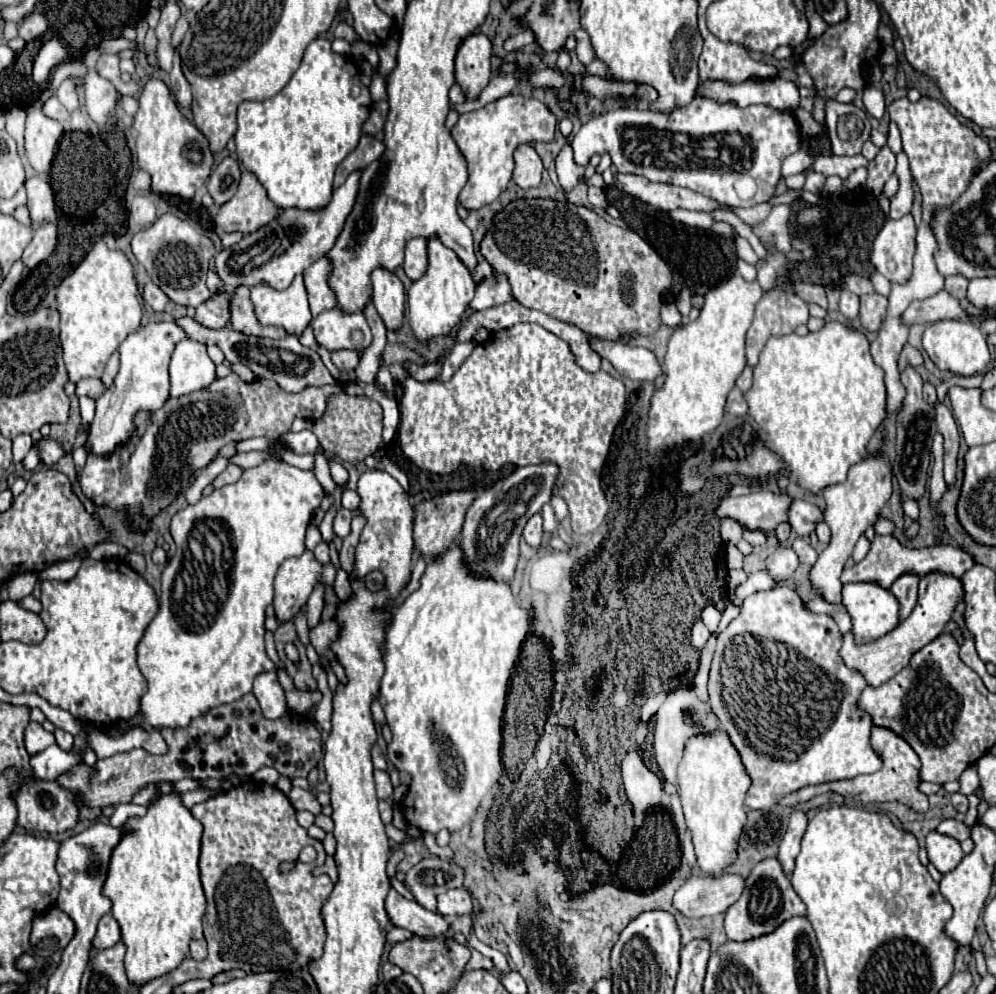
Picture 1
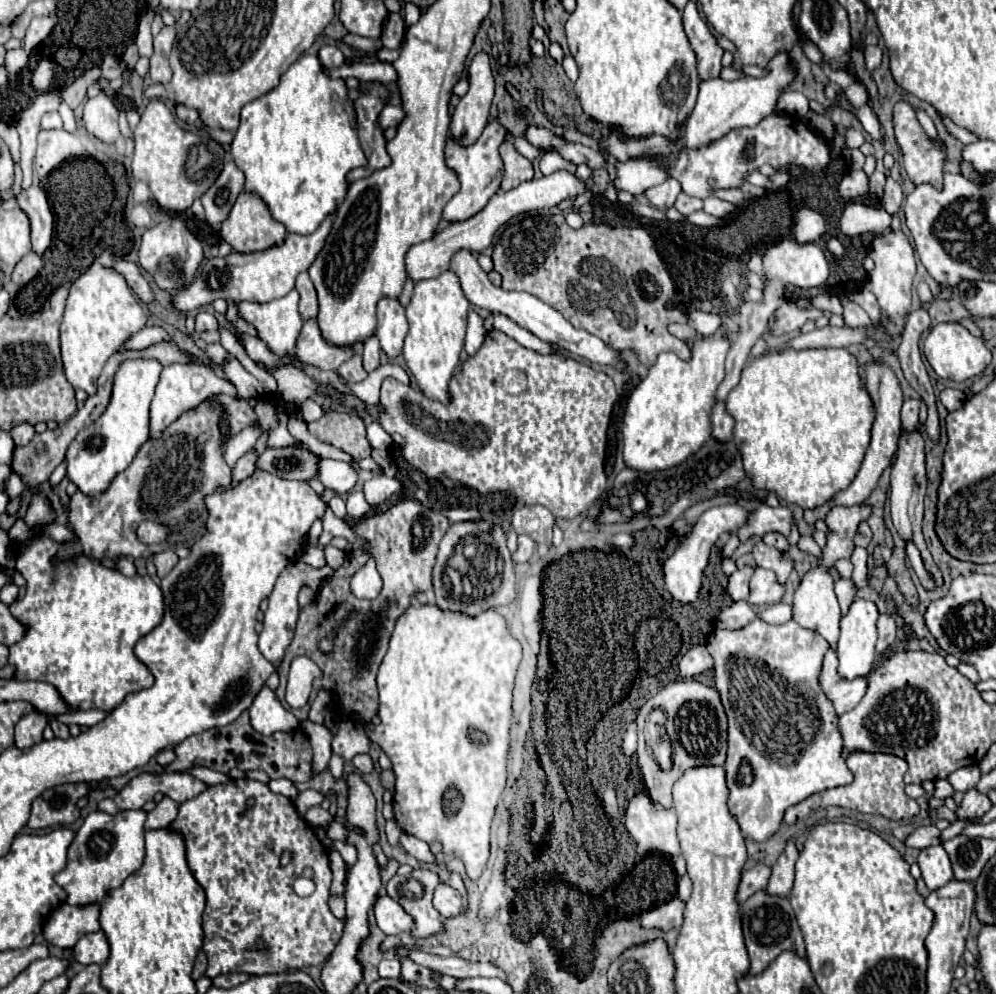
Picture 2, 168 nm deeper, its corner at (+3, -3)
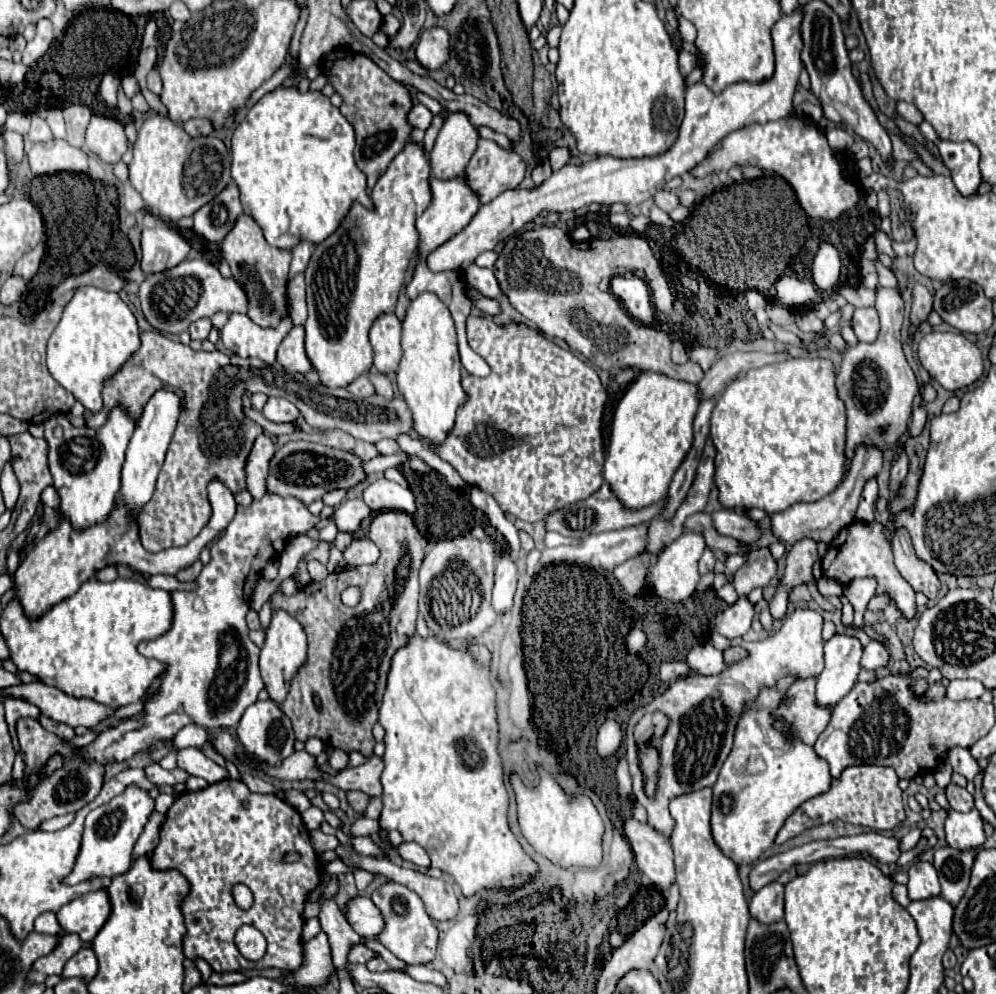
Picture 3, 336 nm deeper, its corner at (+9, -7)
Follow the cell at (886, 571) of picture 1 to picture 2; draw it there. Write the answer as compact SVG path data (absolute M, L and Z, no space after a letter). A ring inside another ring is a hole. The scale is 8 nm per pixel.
M837 578L837 582L835 582L835 594L837 594L837 600L839 600L839 604L841 604L843 614L847 612L849 604L853 602L857 590L859 590L859 588L855 586L855 582L853 582L851 578Z

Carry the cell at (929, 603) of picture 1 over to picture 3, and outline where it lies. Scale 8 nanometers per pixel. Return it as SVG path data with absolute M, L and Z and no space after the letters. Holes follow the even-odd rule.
M809 678L809 680L797 680L797 682L793 682L787 688L787 692L785 692L783 700L779 702L779 706L777 706L777 710L775 710L773 716L775 716L773 728L777 732L781 732L785 736L785 740L801 740L803 744L813 746L815 740L817 740L817 736L829 724L831 710L815 706L815 678Z

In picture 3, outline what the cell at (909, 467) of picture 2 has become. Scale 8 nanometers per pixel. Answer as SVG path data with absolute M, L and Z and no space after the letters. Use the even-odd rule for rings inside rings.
M901 528L895 534L893 554L895 554L895 566L897 566L899 574L911 584L911 588L915 592L925 594L929 600L933 600L939 594L941 584L937 580L935 570L915 556L913 546L911 546L911 538L905 528Z

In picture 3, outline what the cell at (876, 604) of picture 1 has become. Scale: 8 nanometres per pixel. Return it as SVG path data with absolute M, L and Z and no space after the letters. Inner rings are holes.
M835 634L825 642L825 668L817 676L815 704L833 708L855 686L861 670L861 642L849 634Z

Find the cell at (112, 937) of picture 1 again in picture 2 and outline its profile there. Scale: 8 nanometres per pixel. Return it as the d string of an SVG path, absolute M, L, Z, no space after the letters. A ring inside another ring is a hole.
M103 930L99 932L91 932L87 936L83 936L77 944L75 944L75 958L81 964L103 964L109 956L109 944L107 944L107 936Z

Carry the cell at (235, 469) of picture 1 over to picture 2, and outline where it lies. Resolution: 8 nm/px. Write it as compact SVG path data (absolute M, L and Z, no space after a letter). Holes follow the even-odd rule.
M249 450L245 456L241 456L237 460L237 464L233 466L233 470L231 470L233 482L241 482L241 480L249 478L253 474L253 470L255 470L255 460L257 460L257 454L253 450Z

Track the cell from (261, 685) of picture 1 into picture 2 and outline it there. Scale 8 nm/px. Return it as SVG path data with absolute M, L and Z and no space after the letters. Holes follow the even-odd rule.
M263 686L259 696L255 696L249 714L253 728L263 736L271 736L273 732L279 730L289 732L299 726L299 720L283 708L283 704L279 702L279 698L269 686Z

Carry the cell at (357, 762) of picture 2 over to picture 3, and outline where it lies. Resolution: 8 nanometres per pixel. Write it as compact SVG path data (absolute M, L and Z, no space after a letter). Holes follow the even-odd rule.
M327 746L327 752L329 752L329 766L333 770L343 770L349 762L349 756L341 750L341 748L329 748Z

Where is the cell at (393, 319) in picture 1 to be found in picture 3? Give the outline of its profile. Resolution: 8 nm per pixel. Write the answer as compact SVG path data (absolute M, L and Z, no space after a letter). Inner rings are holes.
M383 314L373 322L369 336L375 352L375 368L381 374L393 374L401 360L401 322L395 314Z

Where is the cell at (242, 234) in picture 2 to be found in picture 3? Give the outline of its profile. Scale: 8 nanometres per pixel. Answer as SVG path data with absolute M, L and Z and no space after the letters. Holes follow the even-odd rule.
M247 214L239 216L235 228L221 242L221 252L231 266L233 278L245 288L245 294L249 296L247 316L261 328L277 328L277 324L289 316L287 276L289 276L291 254L287 250L269 246L257 222Z

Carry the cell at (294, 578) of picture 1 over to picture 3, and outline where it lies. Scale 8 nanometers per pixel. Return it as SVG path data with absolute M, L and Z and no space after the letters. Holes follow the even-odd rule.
M281 610L275 612L271 618L265 646L261 648L261 656L259 656L265 690L269 692L269 698L273 702L281 704L287 698L289 684L291 684L293 676L299 672L299 668L305 664L305 656L307 656L307 636L305 636L301 624L295 618L291 618L287 612L281 612Z

